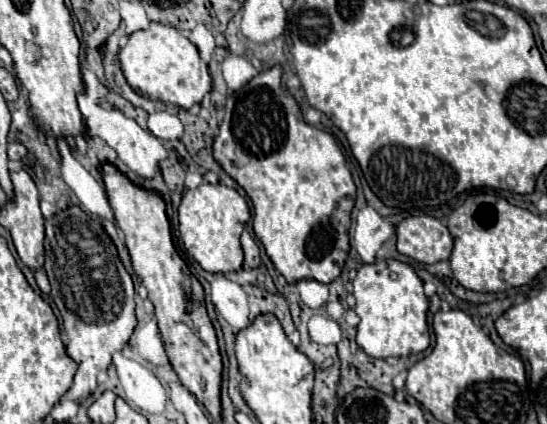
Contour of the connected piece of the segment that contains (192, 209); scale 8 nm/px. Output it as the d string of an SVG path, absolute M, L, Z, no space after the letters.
M205 183L187 191L179 205L179 231L187 253L209 273L241 271L243 249L239 237L249 217L247 201L231 187Z

